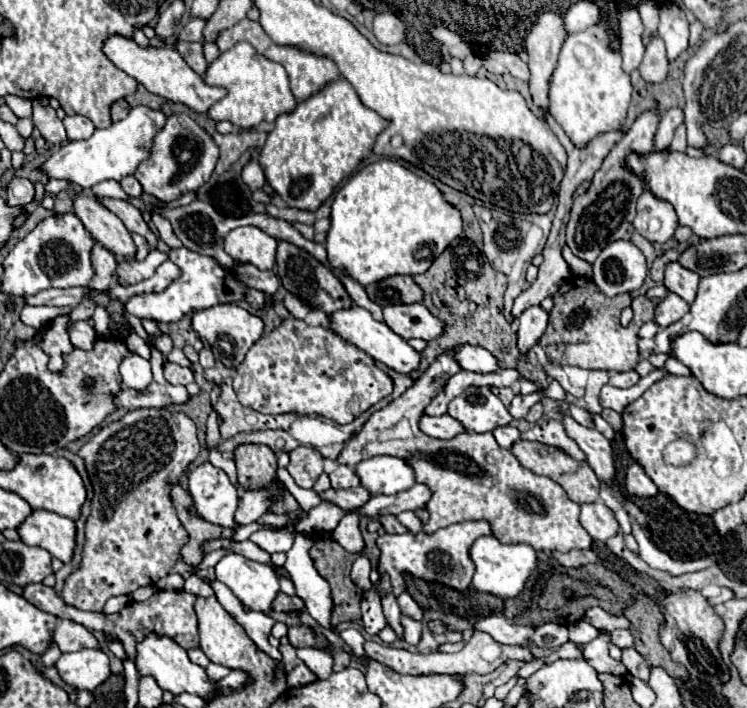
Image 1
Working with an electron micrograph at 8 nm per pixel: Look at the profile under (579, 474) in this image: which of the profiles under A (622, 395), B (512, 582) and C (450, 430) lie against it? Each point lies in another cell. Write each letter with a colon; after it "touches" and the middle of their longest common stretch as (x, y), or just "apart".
A: apart
B: apart
C: apart

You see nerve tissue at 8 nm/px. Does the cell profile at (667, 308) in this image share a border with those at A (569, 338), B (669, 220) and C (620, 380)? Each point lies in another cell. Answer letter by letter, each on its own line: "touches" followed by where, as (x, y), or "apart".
A: touches (653, 312)
B: apart
C: apart

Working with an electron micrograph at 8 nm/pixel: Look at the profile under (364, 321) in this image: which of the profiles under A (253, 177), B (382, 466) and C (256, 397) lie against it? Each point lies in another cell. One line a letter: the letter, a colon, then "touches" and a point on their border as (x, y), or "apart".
A: apart
B: apart
C: touches (353, 344)

